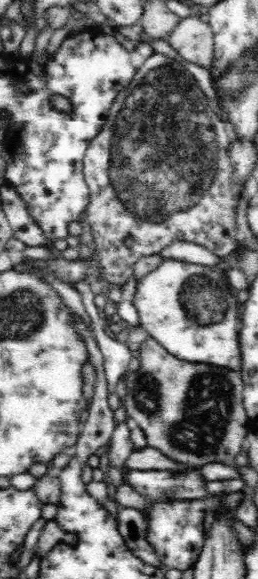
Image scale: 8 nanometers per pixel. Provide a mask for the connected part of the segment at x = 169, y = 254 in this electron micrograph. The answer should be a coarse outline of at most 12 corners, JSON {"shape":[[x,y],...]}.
{"shape":[[185,240],[163,246],[157,255],[164,259],[216,266],[226,257],[205,246]]}

